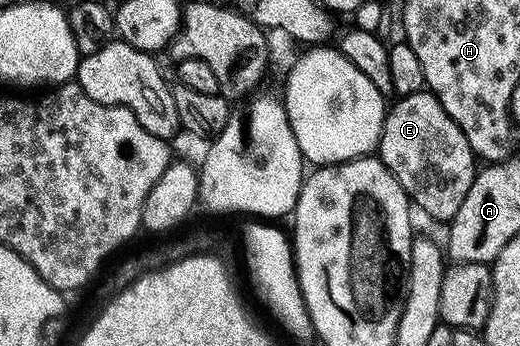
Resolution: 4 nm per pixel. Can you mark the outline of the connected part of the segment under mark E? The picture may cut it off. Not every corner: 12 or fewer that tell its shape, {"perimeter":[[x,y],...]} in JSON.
{"perimeter":[[427,91],[391,102],[378,156],[409,202],[450,223],[478,172]]}

